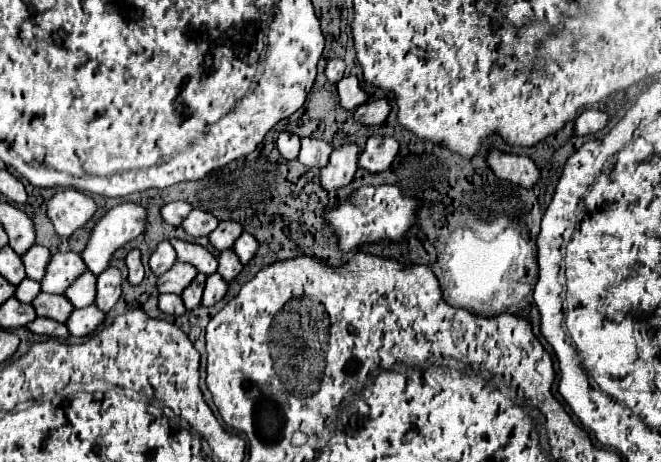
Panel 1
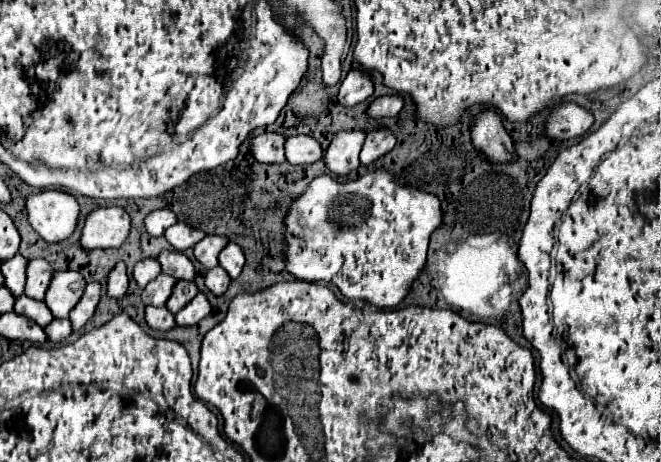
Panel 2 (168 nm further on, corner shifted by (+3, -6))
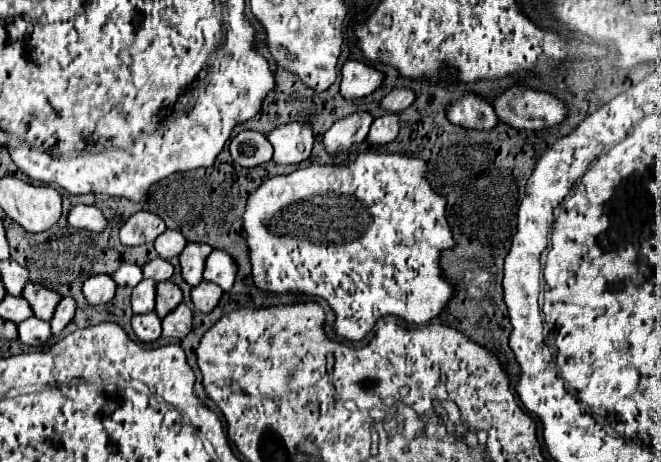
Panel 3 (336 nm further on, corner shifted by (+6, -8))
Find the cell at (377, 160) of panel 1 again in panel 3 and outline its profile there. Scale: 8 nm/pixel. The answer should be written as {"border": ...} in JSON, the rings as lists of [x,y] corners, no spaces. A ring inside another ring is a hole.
{"border":[[[385,114],[381,118],[375,118],[367,136],[369,144],[389,144],[399,134],[399,116],[397,114]]]}

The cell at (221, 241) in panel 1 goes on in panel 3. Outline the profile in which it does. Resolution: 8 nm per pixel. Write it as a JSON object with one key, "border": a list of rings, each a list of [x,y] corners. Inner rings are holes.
{"border":[[[187,244],[185,250],[179,254],[181,260],[181,274],[183,278],[191,284],[197,286],[203,280],[203,270],[205,270],[205,260],[211,254],[211,246],[209,244]]]}

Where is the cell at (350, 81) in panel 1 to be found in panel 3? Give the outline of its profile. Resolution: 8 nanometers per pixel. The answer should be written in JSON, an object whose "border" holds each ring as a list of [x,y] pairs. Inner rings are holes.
{"border":[[[349,60],[341,68],[341,96],[343,98],[365,98],[381,86],[383,74],[373,66]]]}

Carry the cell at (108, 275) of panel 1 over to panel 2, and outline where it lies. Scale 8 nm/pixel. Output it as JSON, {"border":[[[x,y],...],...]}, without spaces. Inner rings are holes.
{"border":[[[98,282],[86,284],[82,298],[78,300],[78,306],[74,306],[74,310],[68,316],[72,322],[72,330],[80,330],[92,318],[96,306],[98,306],[100,294],[102,294],[102,286]]]}

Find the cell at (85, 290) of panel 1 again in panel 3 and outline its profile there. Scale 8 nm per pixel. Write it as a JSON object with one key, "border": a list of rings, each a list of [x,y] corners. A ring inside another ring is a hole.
{"border":[[[27,284],[27,288],[23,290],[23,298],[31,304],[33,314],[41,320],[51,320],[51,316],[55,314],[55,306],[59,304],[59,300],[63,298],[59,292],[55,290],[47,290],[43,284]]]}

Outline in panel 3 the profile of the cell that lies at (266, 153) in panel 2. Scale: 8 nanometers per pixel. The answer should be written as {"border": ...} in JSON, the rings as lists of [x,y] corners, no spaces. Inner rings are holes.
{"border":[[[253,130],[239,132],[231,140],[229,150],[231,150],[231,158],[239,166],[245,166],[245,168],[261,166],[273,158],[273,146],[267,140],[267,136],[261,132],[253,132]]]}

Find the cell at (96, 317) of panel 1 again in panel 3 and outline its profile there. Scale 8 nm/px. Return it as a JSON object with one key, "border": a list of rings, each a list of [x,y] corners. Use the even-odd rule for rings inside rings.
{"border":[[[31,316],[23,324],[17,324],[19,330],[19,340],[27,346],[43,346],[47,340],[51,340],[51,324],[45,320],[39,320]]]}

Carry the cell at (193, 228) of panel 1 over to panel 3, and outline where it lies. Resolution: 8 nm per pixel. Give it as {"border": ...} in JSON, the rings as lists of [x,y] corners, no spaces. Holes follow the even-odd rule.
{"border":[[[165,230],[155,240],[155,250],[165,260],[171,260],[173,256],[179,256],[185,246],[187,246],[187,238],[181,232],[177,232],[177,230]]]}

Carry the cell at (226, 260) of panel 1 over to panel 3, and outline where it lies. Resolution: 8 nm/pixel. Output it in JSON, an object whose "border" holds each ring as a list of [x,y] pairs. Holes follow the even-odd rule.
{"border":[[[203,280],[199,286],[195,286],[195,288],[191,290],[193,304],[195,304],[201,312],[211,312],[211,310],[217,306],[221,294],[223,294],[223,290],[221,290],[217,284],[211,284],[211,282],[207,282],[207,280]]]}

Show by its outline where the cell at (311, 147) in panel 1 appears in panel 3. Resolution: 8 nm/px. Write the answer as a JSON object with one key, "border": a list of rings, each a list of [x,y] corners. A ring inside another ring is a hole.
{"border":[[[285,124],[267,134],[275,148],[273,160],[277,164],[299,164],[311,156],[313,132],[305,124]]]}

